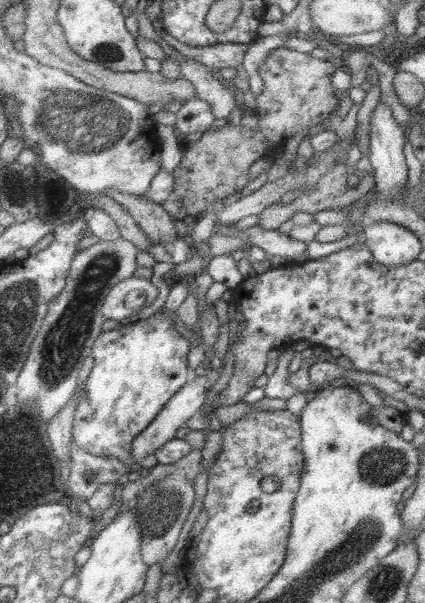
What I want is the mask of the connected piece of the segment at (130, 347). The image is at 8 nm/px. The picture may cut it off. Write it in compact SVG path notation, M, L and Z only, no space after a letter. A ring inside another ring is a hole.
M187 280L172 284L163 306L166 312L158 310L156 313L146 318L138 320L132 324L118 325L108 332L100 332L94 340L90 357L93 359L91 372L86 378L86 384L82 394L78 398L78 403L74 409L73 429L71 430L72 441L76 448L84 450L94 456L102 458L116 458L126 466L128 472L141 468L140 465L130 461L131 444L134 437L154 420L154 417L166 402L174 395L191 377L191 372L187 364L187 354L189 343L174 329L170 315L175 313L179 304L187 295Z

